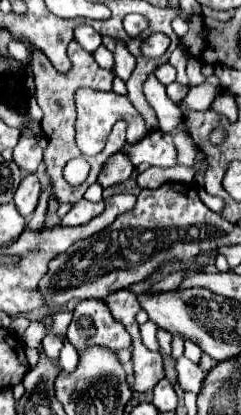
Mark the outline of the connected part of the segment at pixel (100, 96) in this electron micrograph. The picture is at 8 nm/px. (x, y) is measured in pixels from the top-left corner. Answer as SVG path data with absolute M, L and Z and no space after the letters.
M80 88L76 90L76 146L80 148L80 152L84 156L94 156L98 152L102 152L106 138L110 136L110 130L114 126L114 122L124 120L128 124L126 128L126 140L128 142L140 142L148 130L144 124L142 114L132 106L132 102L128 100L128 96L118 96L114 92L96 92L92 88Z

